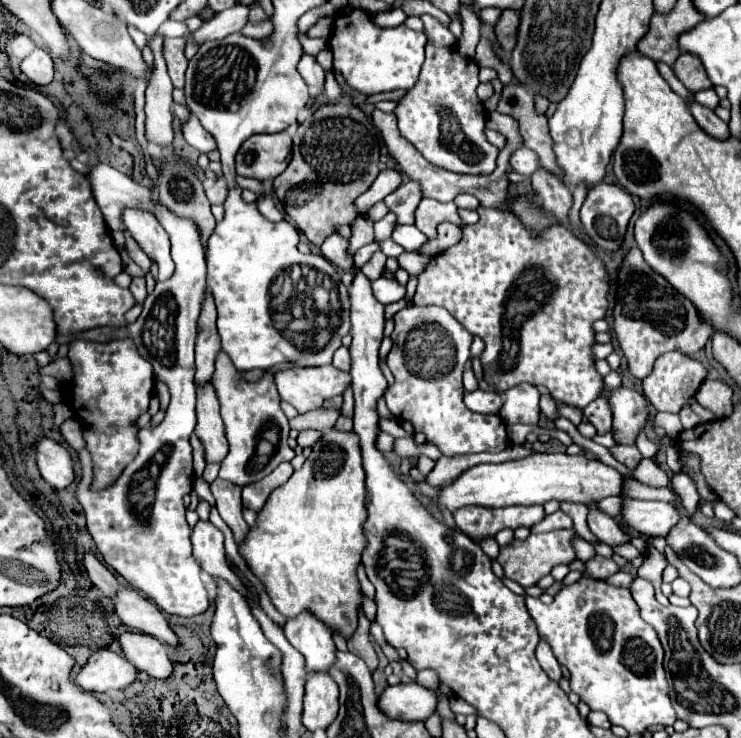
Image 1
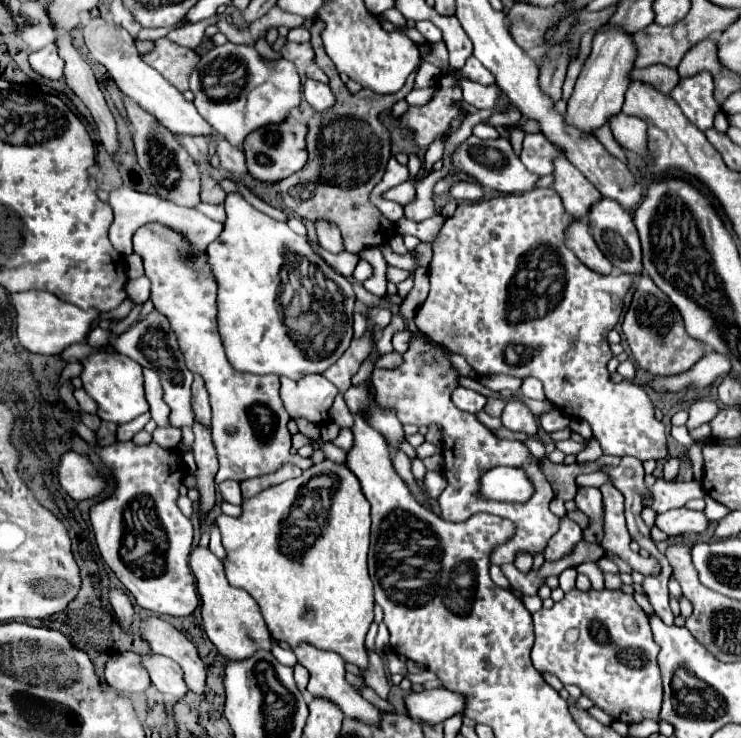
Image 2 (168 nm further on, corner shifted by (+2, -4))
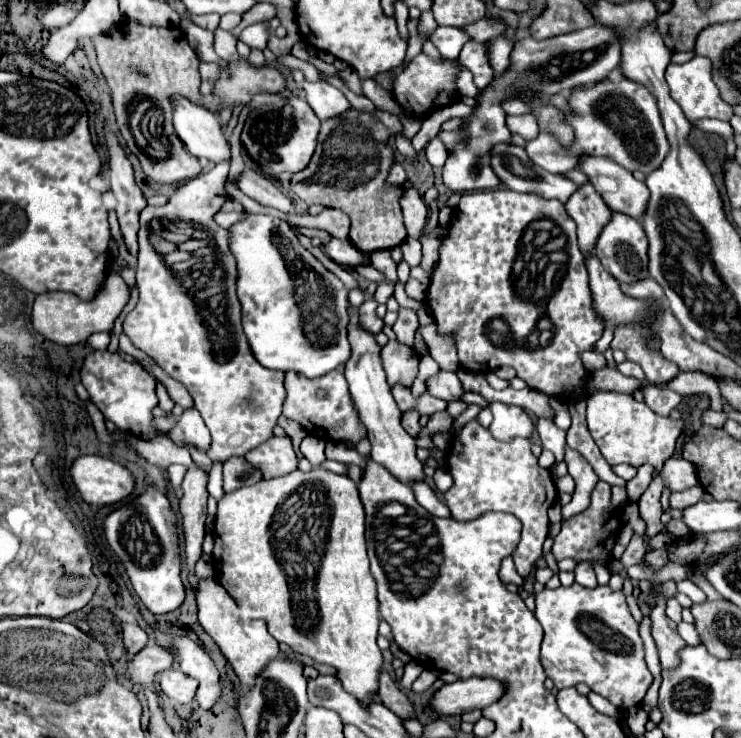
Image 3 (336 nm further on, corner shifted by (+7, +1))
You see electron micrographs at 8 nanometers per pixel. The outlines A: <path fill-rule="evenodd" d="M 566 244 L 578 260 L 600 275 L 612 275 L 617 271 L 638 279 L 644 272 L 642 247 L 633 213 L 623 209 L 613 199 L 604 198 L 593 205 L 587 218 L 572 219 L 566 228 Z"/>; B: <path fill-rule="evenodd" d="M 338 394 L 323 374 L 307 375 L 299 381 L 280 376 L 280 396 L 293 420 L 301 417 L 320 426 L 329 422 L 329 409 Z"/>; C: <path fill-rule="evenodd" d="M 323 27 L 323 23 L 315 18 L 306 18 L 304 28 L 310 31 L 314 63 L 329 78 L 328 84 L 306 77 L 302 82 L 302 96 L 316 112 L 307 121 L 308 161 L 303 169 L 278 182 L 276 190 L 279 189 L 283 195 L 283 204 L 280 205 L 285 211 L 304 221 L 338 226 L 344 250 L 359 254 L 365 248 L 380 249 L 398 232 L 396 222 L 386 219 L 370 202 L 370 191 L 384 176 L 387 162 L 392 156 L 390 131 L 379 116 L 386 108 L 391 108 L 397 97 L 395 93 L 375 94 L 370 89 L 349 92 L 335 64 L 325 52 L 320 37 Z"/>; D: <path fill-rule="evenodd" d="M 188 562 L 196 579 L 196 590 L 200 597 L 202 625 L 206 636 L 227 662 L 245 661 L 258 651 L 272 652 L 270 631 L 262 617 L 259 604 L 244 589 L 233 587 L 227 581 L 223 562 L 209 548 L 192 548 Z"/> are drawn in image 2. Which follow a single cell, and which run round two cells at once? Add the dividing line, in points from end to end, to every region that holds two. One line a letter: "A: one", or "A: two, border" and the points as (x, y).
A: two, border (587, 218), (587, 227), (592, 239), (615, 270)
B: one
C: two, border (328, 84), (335, 97), (335, 102), (329, 108), (316, 112)
D: one

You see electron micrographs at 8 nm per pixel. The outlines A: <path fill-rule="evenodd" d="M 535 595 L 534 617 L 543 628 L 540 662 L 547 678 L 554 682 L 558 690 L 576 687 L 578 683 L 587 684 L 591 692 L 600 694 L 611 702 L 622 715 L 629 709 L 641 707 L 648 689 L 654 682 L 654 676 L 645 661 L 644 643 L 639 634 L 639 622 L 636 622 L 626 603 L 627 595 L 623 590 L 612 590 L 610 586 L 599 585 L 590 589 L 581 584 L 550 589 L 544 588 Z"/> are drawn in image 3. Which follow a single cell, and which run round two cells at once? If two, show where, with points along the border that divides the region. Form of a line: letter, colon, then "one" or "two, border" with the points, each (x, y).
A: one

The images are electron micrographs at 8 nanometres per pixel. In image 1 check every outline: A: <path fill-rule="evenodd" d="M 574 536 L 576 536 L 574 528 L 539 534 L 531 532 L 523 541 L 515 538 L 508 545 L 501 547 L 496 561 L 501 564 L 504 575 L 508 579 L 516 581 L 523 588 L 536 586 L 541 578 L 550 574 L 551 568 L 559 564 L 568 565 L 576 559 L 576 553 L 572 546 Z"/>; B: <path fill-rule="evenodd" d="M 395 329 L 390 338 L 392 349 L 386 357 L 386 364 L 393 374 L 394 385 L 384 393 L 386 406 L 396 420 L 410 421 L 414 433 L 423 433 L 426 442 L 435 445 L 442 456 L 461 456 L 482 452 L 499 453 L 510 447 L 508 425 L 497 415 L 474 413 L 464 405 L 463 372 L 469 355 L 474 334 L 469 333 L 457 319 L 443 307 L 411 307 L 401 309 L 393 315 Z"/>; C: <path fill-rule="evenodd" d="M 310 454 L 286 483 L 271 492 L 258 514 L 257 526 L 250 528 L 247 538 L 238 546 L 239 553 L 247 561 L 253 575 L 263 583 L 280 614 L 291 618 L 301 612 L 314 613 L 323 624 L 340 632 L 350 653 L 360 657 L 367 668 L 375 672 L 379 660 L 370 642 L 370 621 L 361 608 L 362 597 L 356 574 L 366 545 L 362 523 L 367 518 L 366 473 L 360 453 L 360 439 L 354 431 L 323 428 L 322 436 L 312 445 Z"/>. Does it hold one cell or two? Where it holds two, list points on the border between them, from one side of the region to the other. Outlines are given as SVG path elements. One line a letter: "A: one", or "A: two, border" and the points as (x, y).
A: one
B: one
C: two, border (360, 608), (357, 610), (356, 627), (348, 637), (348, 640)

